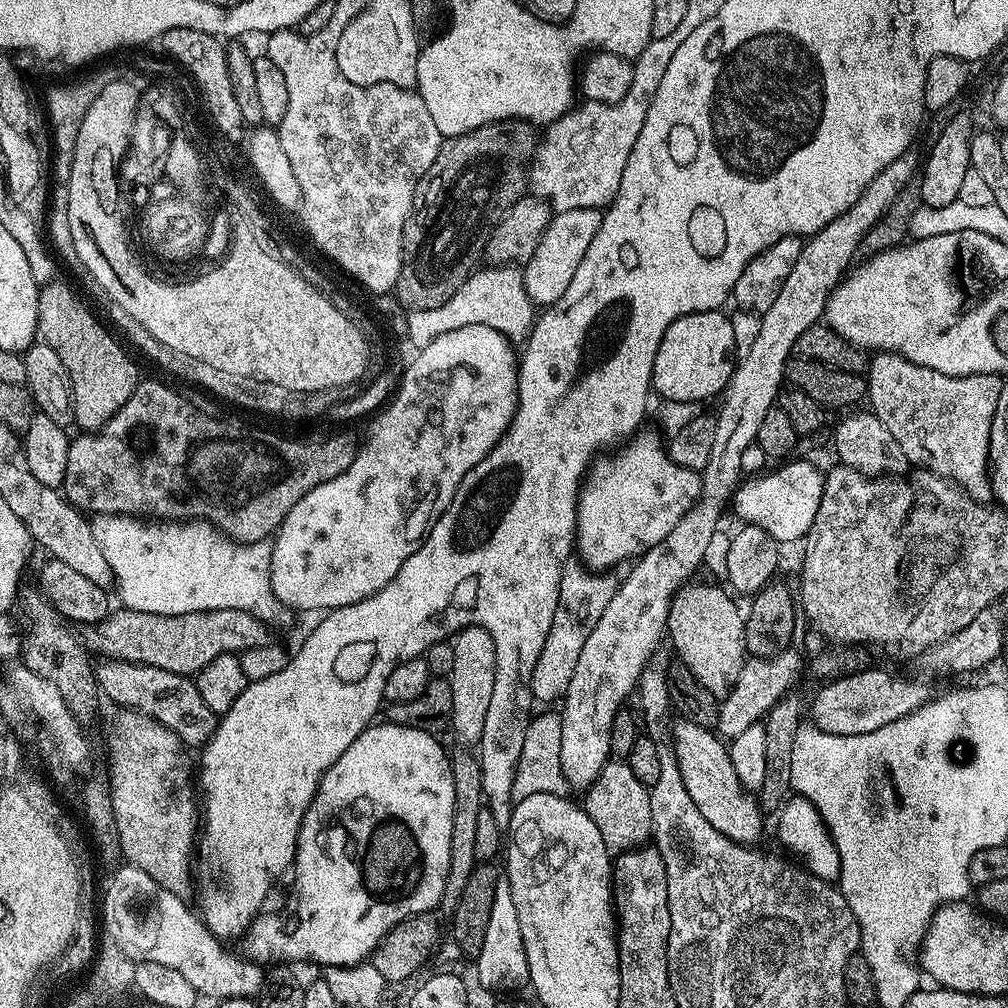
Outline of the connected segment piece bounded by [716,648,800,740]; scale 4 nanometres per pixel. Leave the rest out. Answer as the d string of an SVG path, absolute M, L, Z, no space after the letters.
M794 648L781 652L773 659L747 657L738 682L721 701L717 731L725 739L731 740L742 734L750 725L759 723L767 712L789 693L787 691L795 682L799 670L800 656Z

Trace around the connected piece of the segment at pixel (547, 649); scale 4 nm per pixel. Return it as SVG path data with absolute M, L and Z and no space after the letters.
M569 559L565 564L558 606L554 610L554 622L532 671L532 694L539 703L541 700L544 706L548 706L551 705L548 704L551 700L559 701L568 695L574 666L578 666L578 654L582 654L582 646L586 644L586 638L590 638L590 630L598 626L598 618L602 618L602 610L606 610L606 602L614 598L617 587L617 577L590 569L579 559Z

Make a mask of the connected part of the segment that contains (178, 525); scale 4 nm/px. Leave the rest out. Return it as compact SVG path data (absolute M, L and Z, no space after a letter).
M97 515L91 525L102 555L106 562L110 562L115 587L120 587L119 603L125 608L163 616L233 608L253 612L269 626L284 624L288 620L289 609L276 597L270 582L272 546L268 540L260 540L256 544L240 544L206 520L149 522L134 516Z

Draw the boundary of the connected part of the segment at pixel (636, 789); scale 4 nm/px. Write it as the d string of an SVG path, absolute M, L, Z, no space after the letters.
M612 758L598 774L598 778L583 793L584 813L598 826L602 842L606 842L609 853L628 852L649 843L652 836L649 785L634 778L634 770L623 759Z

